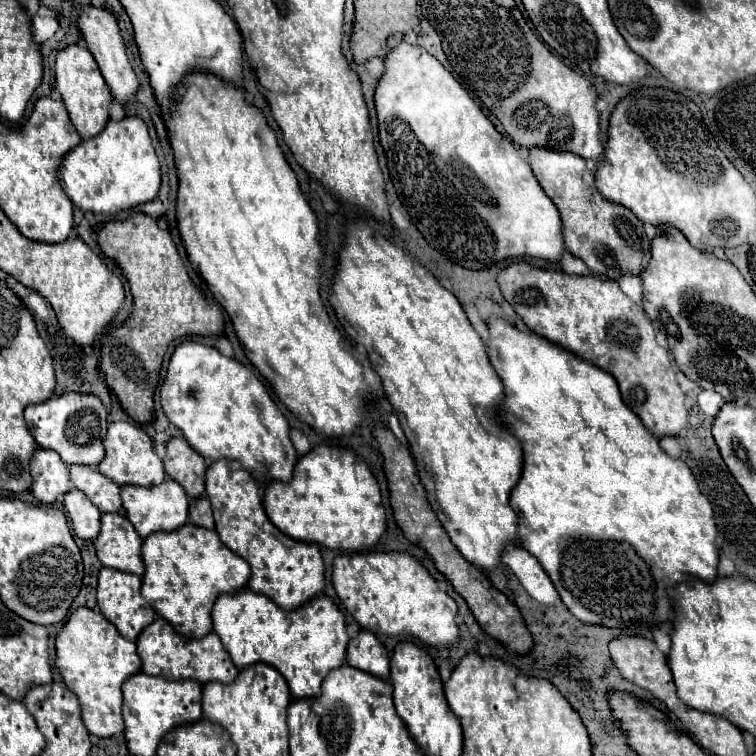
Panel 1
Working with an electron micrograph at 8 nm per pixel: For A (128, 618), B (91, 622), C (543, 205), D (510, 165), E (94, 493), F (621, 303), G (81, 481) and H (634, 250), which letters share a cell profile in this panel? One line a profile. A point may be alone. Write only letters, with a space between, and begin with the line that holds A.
A
B
C D
E G
F
H

